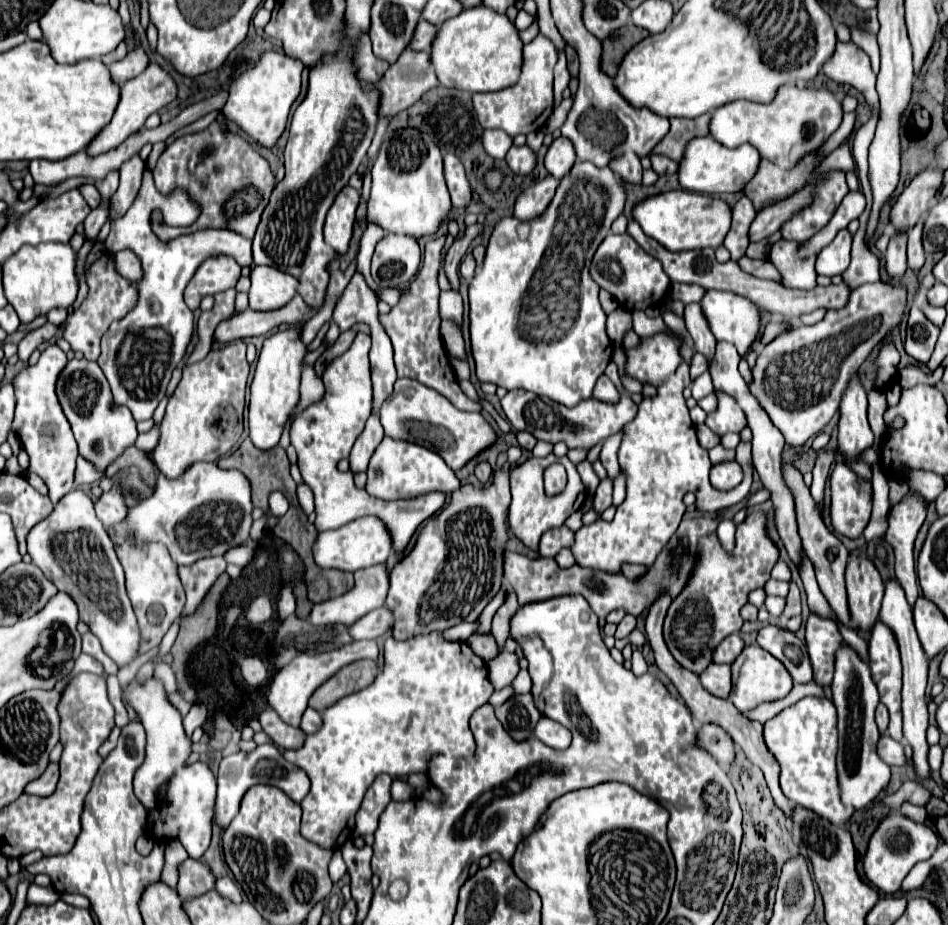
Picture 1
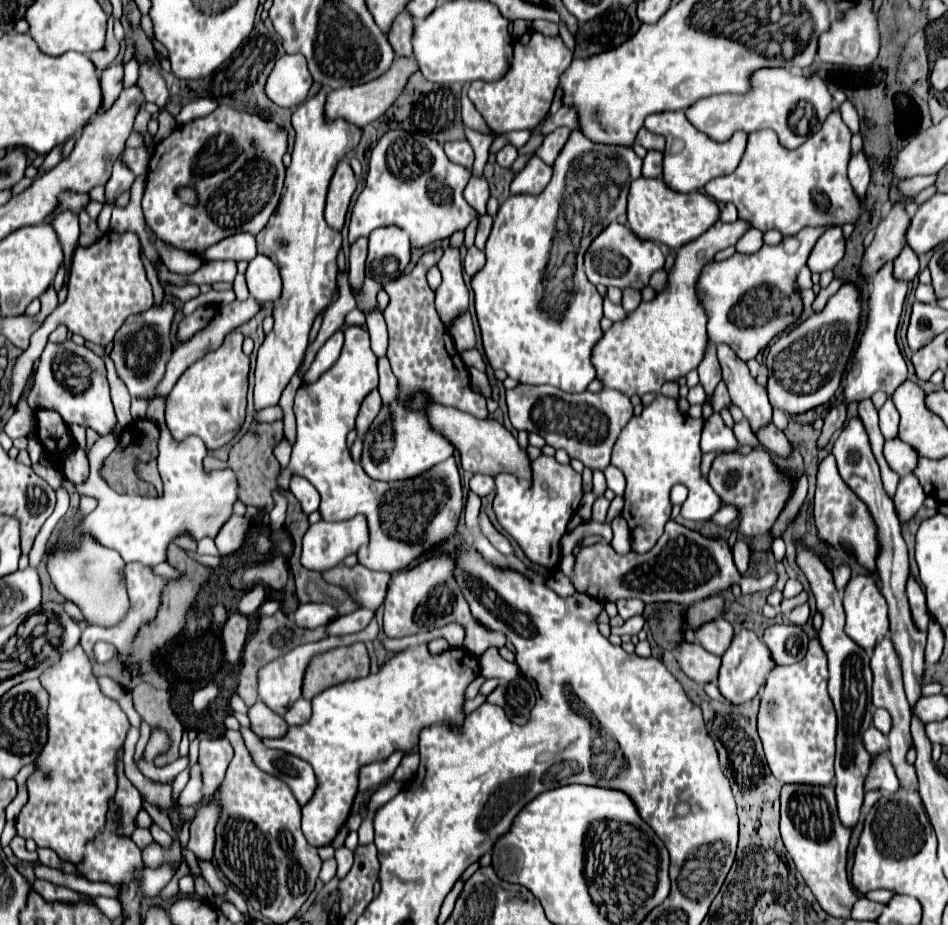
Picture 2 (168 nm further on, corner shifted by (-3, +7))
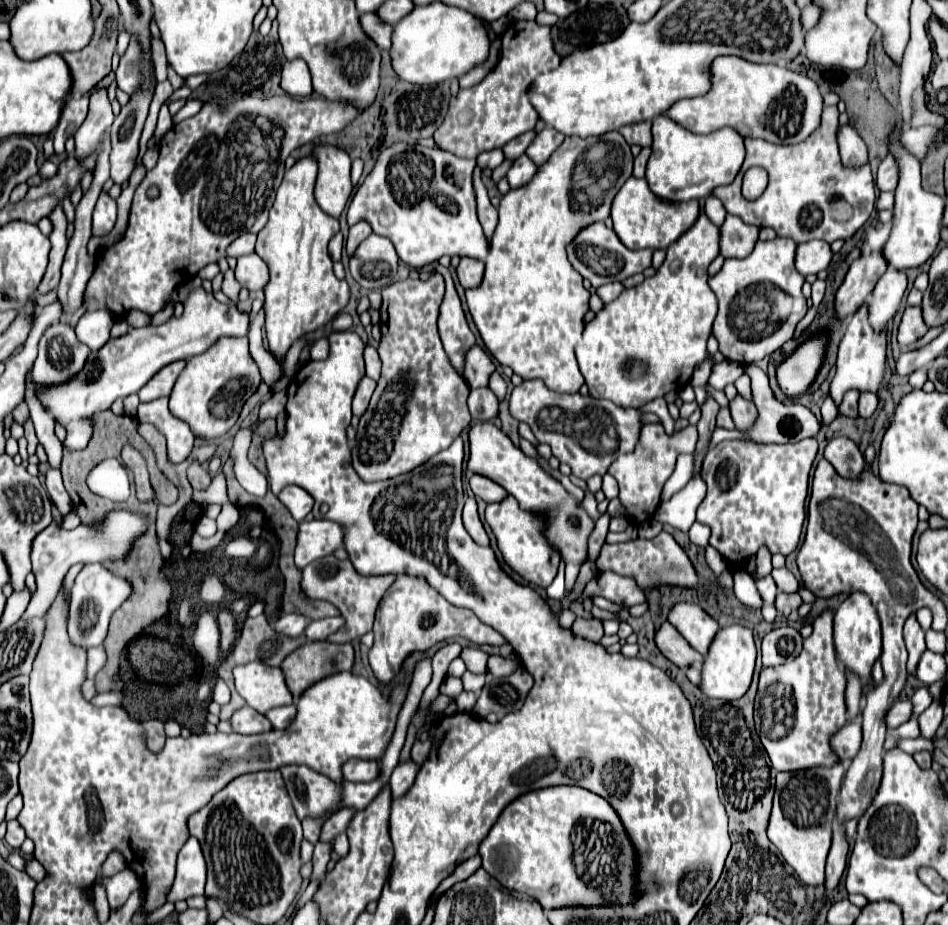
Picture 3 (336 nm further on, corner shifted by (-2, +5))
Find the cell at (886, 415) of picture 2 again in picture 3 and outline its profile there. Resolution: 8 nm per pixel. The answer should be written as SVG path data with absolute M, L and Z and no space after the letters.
M863 305L847 323L847 331L839 343L837 353L837 369L835 377L831 381L831 397L839 405L843 399L843 393L847 389L859 389L859 391L873 391L877 393L885 375L885 361L887 361L887 337L883 333L875 333L867 321L867 307Z

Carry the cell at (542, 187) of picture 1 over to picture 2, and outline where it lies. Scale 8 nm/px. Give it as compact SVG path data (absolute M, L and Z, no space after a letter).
M532 157L528 165L514 177L510 191L512 195L540 195L552 179L552 167L540 157Z

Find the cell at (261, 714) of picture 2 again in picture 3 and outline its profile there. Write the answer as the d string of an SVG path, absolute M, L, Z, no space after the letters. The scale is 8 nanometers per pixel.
M251 707L237 709L231 715L229 723L233 727L233 733L241 733L241 735L255 735L255 733L271 731L271 723L267 721L267 717L261 713L255 713L255 709Z

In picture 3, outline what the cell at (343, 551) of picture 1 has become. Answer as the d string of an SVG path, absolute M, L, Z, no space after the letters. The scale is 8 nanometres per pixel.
M325 519L301 521L297 529L295 565L303 569L311 561L331 555L341 545L343 545L343 531L333 521Z

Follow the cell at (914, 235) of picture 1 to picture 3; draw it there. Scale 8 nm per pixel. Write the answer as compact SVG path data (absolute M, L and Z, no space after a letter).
M887 269L879 277L875 289L871 291L871 295L867 299L869 325L875 331L883 331L887 327L887 323L899 309L905 289L907 289L907 277L905 277L905 273L899 273L897 269Z

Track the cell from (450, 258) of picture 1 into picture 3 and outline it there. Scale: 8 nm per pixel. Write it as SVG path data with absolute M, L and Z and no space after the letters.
M437 265L435 271L441 273L445 277L445 283L447 283L447 291L445 291L445 299L443 299L441 315L439 315L439 335L441 335L443 349L449 357L451 365L455 367L455 371L459 375L463 375L465 353L475 345L475 335L471 333L471 329L467 325L463 307L461 307L461 299L455 291L449 269Z

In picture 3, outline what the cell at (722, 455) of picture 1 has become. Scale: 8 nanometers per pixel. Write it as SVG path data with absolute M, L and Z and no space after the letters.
M701 475L691 479L681 491L677 491L669 501L663 501L655 511L655 519L661 523L669 523L679 531L687 533L695 523L695 511L706 495L706 483Z

